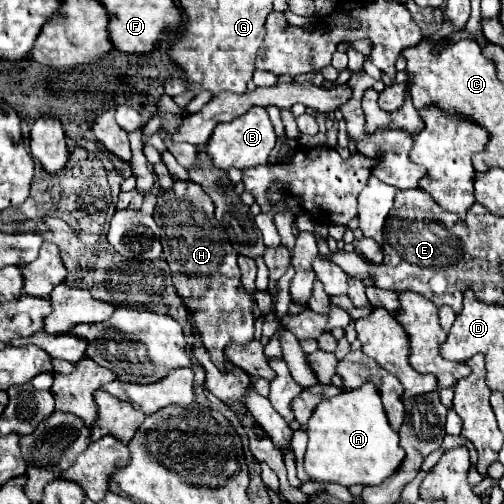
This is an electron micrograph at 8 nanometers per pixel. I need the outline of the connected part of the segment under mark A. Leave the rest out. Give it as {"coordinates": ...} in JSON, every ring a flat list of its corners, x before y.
{"coordinates":[[374,384,344,390,334,398,322,400,314,408,306,432,310,440,304,470,314,480,336,482,342,486,382,484,404,460,404,450,398,446,398,434,386,420,380,394]]}

